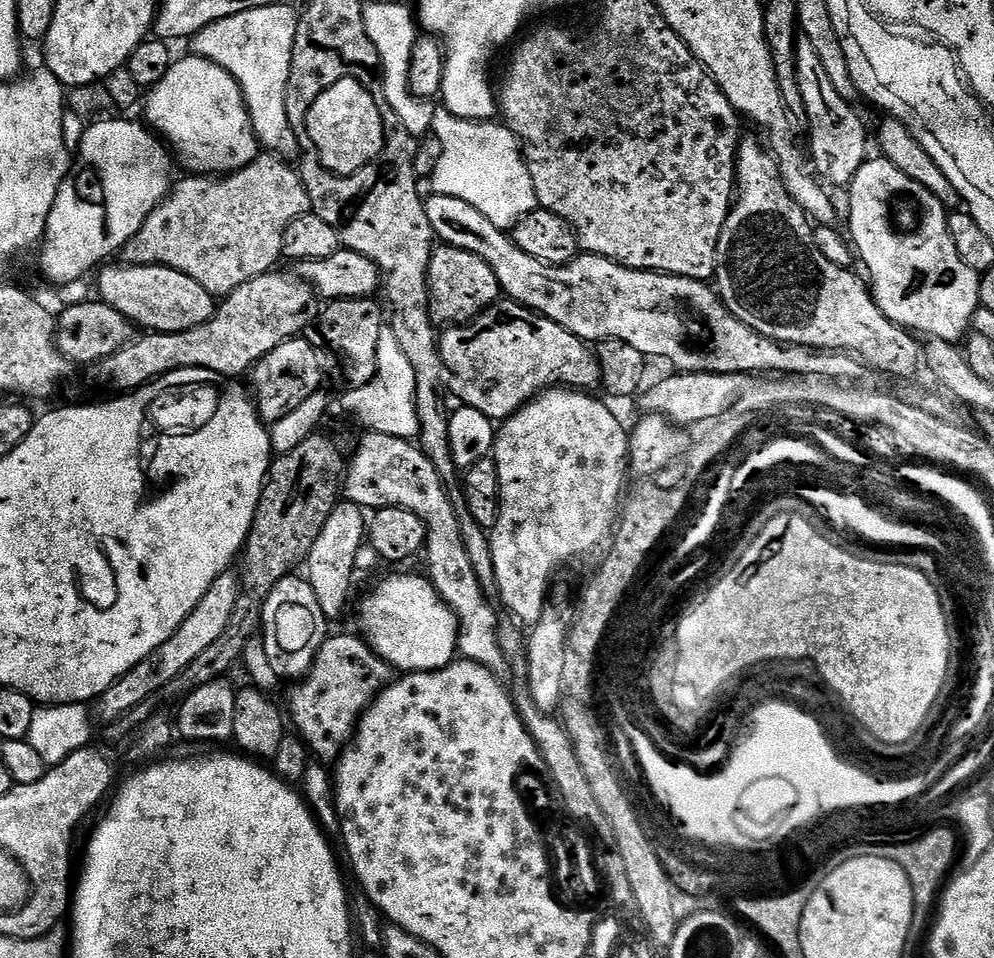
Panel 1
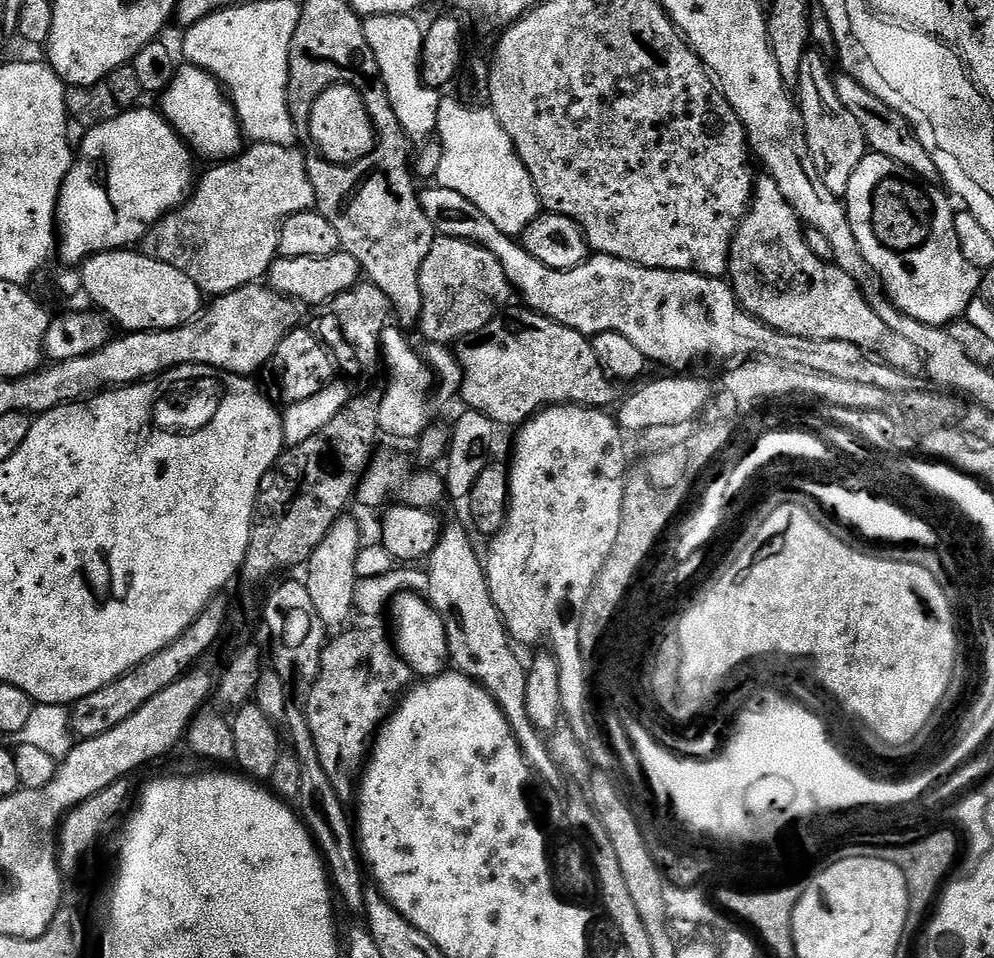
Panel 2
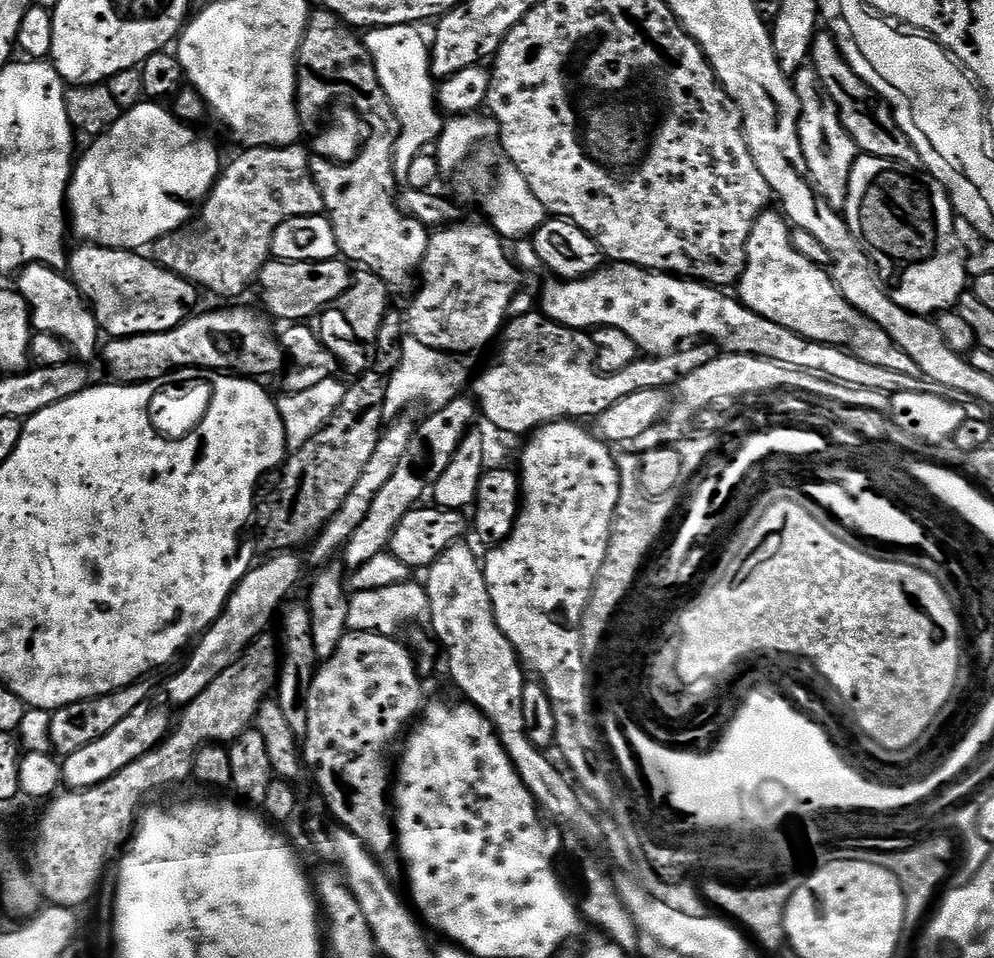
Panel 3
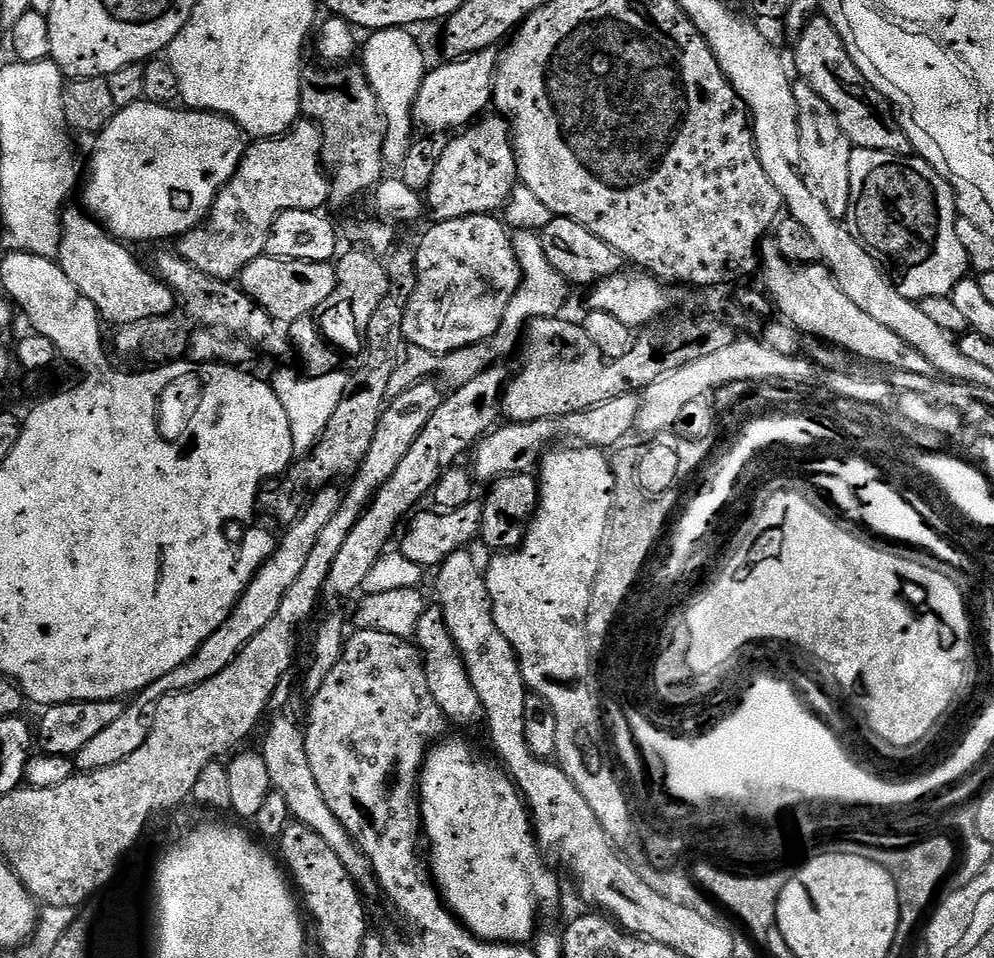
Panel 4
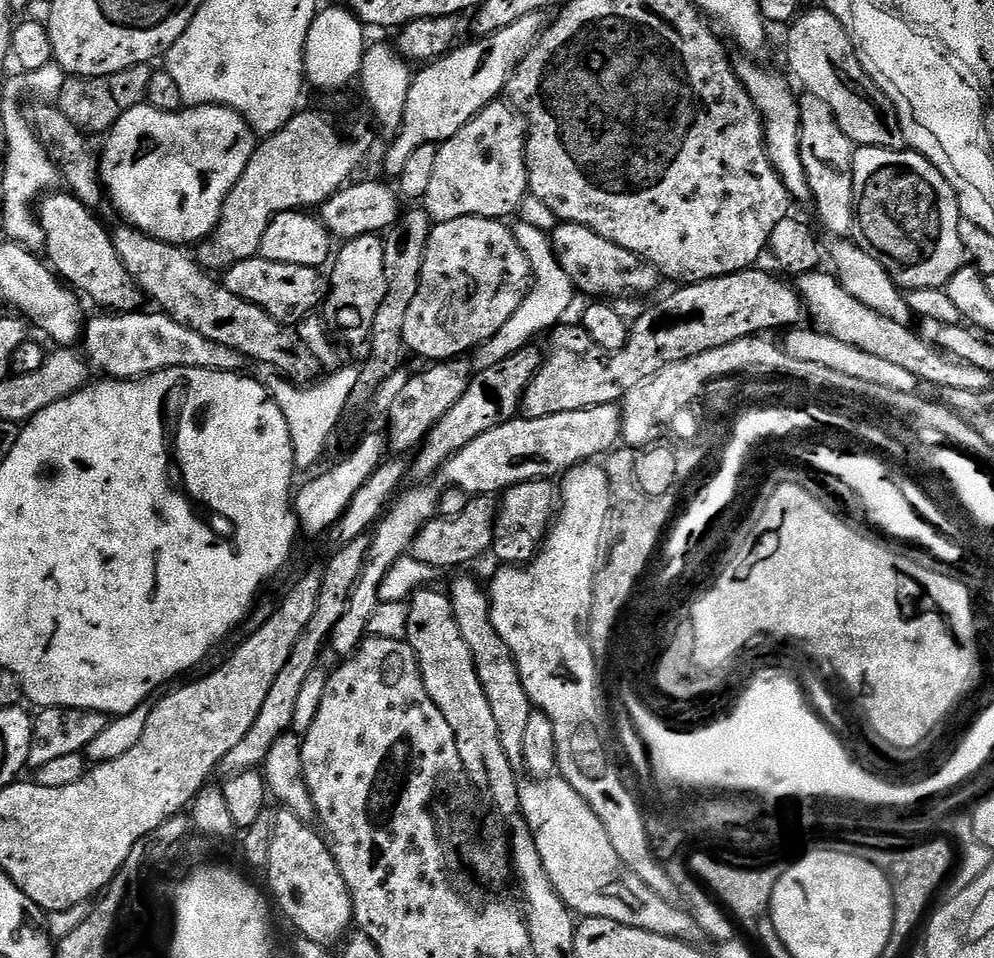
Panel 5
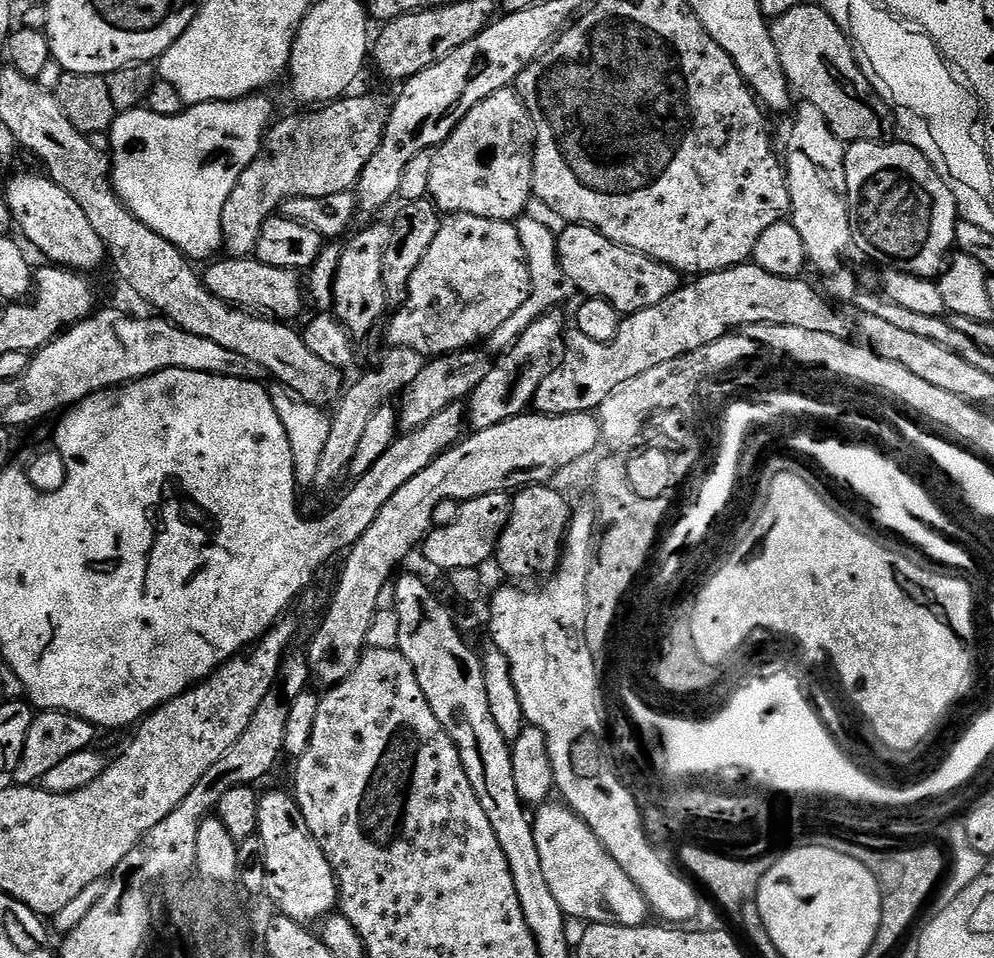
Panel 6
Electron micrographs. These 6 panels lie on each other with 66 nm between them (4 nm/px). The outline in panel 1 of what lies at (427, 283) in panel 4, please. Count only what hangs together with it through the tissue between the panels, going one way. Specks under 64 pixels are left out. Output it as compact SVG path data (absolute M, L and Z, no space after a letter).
M442 244L433 249L428 267L428 310L438 328L465 324L499 301L500 283L486 261L469 251Z

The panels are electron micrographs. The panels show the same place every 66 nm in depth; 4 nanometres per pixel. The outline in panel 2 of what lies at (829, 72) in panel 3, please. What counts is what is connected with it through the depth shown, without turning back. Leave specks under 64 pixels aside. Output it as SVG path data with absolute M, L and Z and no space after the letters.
M837 75L835 82L838 98L842 98L842 106L846 106L846 110L850 110L850 114L854 114L858 126L862 126L865 145L871 151L906 166L922 180L936 182L941 179L940 172L934 164L934 158L927 153L926 147L923 145L923 139L912 133L912 129L902 118L902 114L896 113L886 102L872 94L866 86L860 85L853 76Z

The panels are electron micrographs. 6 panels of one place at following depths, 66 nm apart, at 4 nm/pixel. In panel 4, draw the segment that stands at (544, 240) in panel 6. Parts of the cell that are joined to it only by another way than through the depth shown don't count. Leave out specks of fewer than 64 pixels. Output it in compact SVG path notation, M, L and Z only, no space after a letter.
M516 230L511 233L511 239L513 250L516 251L517 260L523 272L523 280L511 298L510 304L506 307L500 329L490 339L480 341L476 345L466 346L464 349L454 350L445 355L443 359L426 350L409 347L404 361L398 366L398 370L394 370L394 378L390 378L389 397L402 394L419 380L435 377L434 374L439 368L441 376L439 379L445 385L448 383L449 389L466 386L466 382L474 382L474 378L478 378L478 374L482 374L487 368L497 367L504 362L504 359L512 351L515 353L521 347L522 337L533 320L541 320L547 316L559 317L563 313L560 311L564 308L564 299L567 298L570 288L564 277L558 274L558 270L554 270L554 266L550 266L550 258L546 258L546 250L542 250L539 231Z

